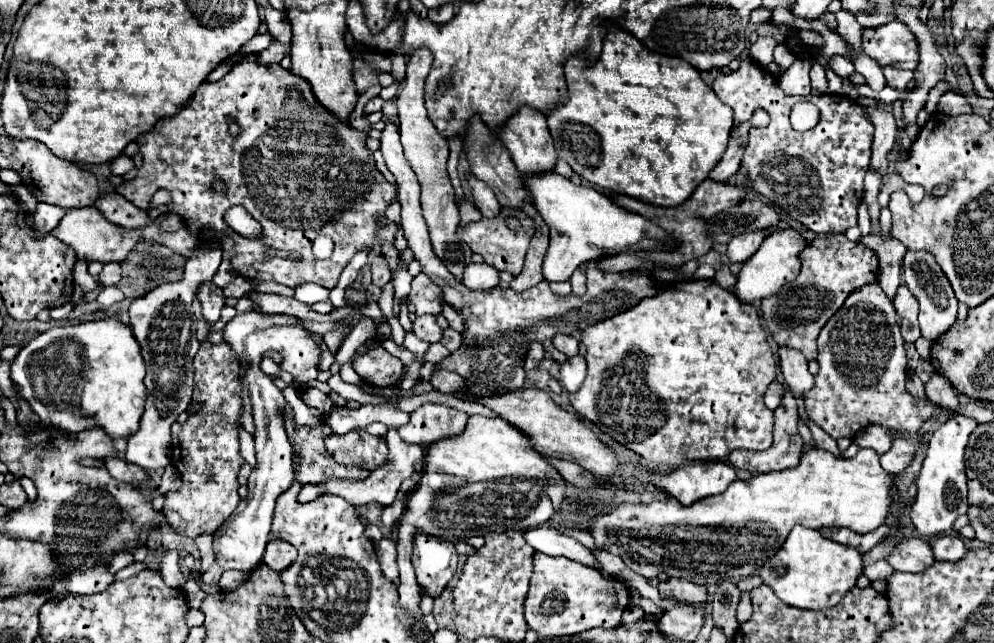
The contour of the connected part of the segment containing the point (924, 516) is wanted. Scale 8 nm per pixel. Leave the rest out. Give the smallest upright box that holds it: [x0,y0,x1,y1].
[910,416,978,536]

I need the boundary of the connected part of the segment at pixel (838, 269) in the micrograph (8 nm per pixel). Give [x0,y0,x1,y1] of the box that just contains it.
[762,234,878,360]

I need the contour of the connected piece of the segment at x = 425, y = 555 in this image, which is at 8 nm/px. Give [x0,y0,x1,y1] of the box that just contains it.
[412,534,458,598]

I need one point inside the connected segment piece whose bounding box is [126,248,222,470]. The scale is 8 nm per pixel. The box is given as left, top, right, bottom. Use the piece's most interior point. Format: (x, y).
(163, 323)

